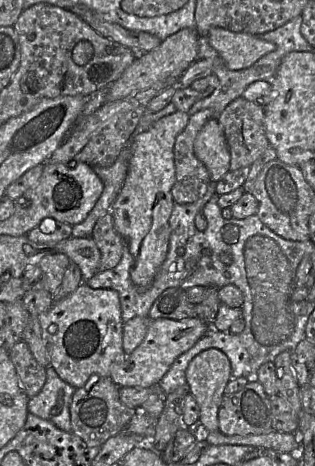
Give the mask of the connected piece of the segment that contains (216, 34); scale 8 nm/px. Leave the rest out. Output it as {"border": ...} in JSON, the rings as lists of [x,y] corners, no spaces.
{"border":[[[221,27],[210,28],[206,37],[230,70],[248,68],[276,48],[274,43],[256,35],[235,32]]]}

